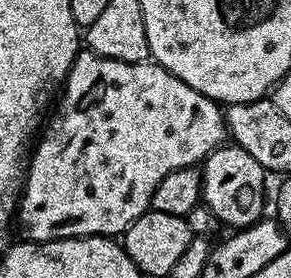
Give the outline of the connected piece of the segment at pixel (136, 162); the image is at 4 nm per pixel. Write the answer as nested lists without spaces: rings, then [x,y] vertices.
[[[89,50],[79,51],[78,57],[72,62],[70,72],[66,76],[66,83],[60,92],[60,100],[61,96],[62,105],[58,108],[58,116],[51,118],[50,125],[47,126],[46,133],[42,136],[42,141],[35,148],[32,148],[32,155],[29,157],[28,167],[24,173],[24,191],[16,209],[17,223],[22,223],[22,228],[26,231],[25,239],[30,242],[67,240],[81,236],[121,237],[129,224],[136,222],[136,218],[151,211],[152,194],[156,194],[156,186],[160,186],[160,182],[164,182],[164,178],[168,178],[168,174],[181,168],[201,165],[206,157],[219,147],[228,136],[223,109],[215,101],[196,90],[192,90],[192,86],[188,86],[168,69],[153,62],[133,64],[132,62],[120,62],[112,58],[97,56],[95,52]]]

